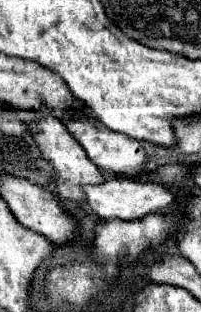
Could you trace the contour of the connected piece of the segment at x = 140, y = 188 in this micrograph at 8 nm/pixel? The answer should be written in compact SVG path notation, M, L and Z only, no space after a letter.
M117 177L107 179L101 185L85 185L83 193L87 211L99 219L125 219L125 221L141 219L149 213L159 213L167 209L175 201L175 195L161 183L137 183L131 179L117 179Z

